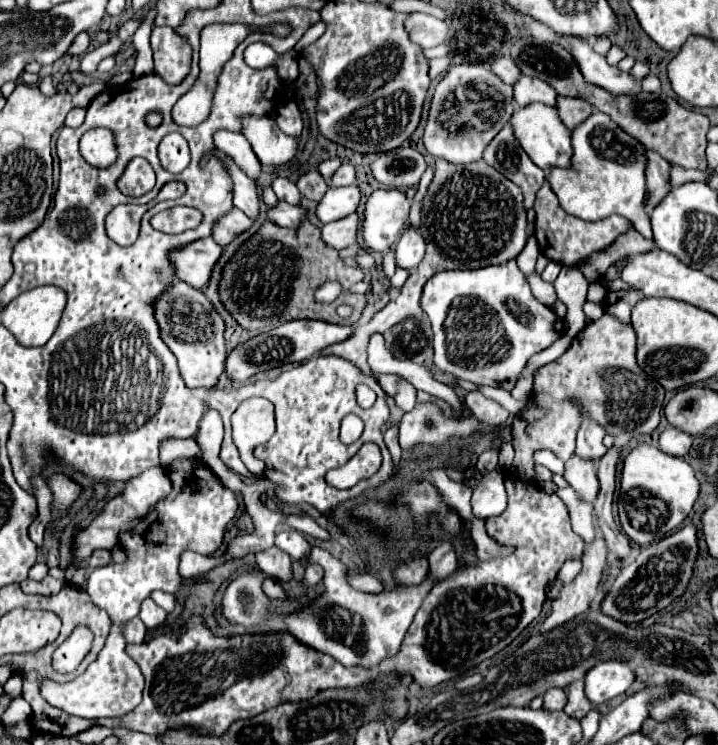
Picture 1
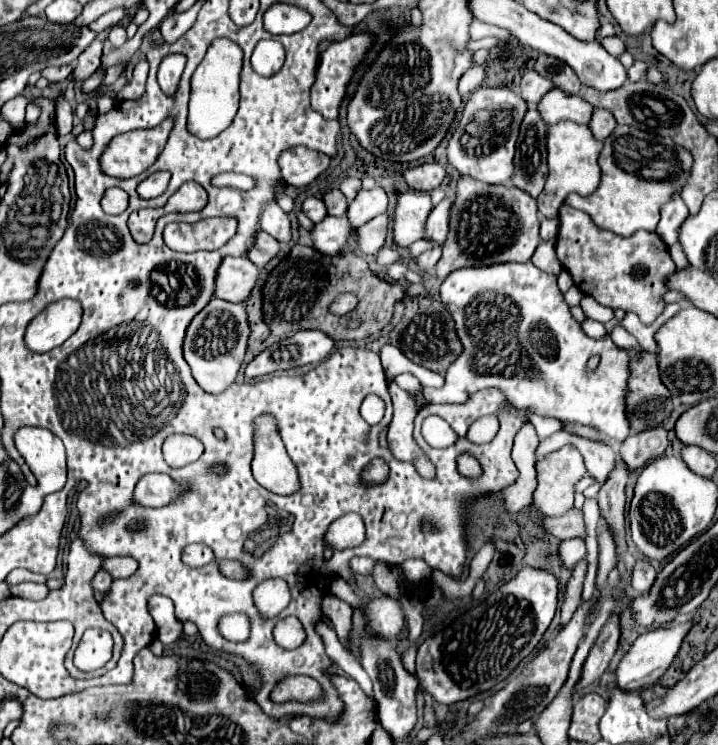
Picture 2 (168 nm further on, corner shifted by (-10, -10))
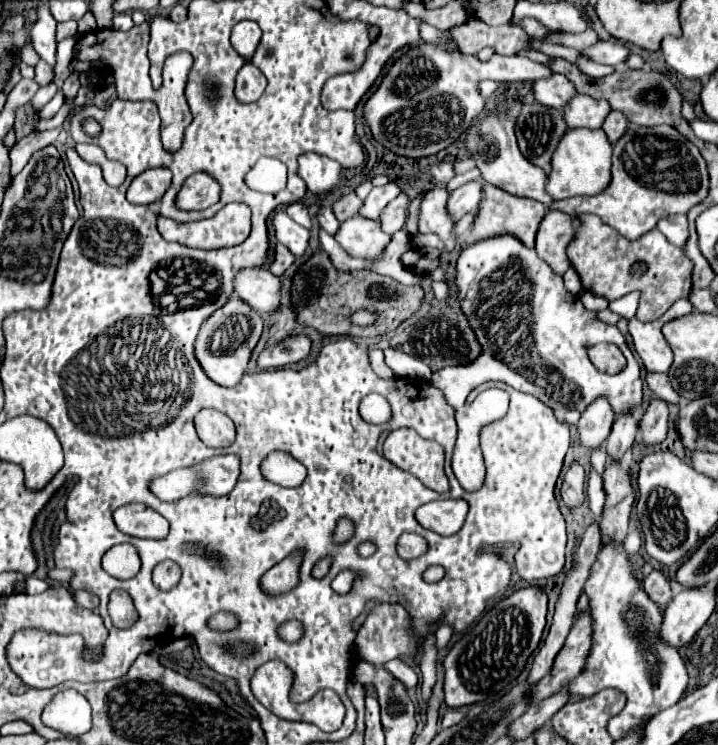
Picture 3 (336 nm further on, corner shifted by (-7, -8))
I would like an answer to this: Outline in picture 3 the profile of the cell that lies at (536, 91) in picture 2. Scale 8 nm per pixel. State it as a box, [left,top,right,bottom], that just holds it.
[532,73,576,109]

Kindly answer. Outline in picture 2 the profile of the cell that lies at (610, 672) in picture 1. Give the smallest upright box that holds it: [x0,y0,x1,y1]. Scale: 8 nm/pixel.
[617,621,693,689]

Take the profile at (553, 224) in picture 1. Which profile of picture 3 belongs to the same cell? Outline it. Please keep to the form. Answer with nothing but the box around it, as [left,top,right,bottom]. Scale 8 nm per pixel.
[566,213,692,321]

